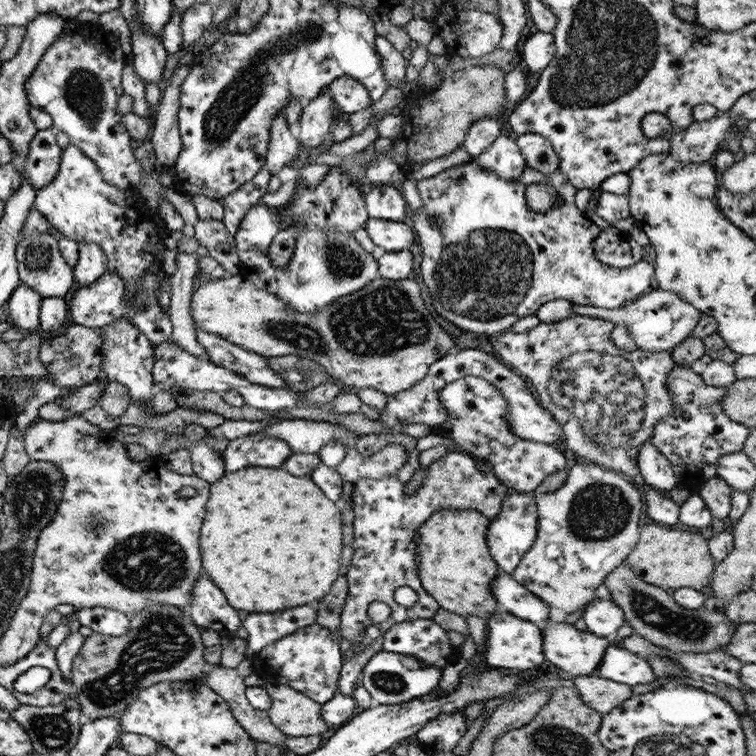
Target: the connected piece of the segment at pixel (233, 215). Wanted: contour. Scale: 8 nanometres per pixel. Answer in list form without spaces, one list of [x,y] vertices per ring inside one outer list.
[[[264,166],[253,180],[246,182],[239,191],[232,192],[225,197],[225,200],[219,202],[223,208],[220,221],[224,224],[230,237],[237,234],[238,223],[246,212],[268,193],[267,187],[270,180],[270,172]]]

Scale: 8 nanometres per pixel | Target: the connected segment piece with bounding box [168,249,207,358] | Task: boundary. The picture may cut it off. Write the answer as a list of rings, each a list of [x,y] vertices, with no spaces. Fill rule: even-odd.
[[[176,250],[176,271],[170,275],[170,322],[173,326],[171,340],[186,352],[201,358],[207,358],[206,349],[197,341],[195,322],[192,320],[191,297],[196,288],[193,279],[198,267],[197,254],[188,254]]]

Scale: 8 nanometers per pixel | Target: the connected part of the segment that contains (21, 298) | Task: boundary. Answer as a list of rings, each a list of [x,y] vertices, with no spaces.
[[[19,283],[10,300],[7,303],[9,322],[18,327],[24,334],[39,330],[41,322],[39,311],[41,308],[41,296],[34,292],[30,286]]]

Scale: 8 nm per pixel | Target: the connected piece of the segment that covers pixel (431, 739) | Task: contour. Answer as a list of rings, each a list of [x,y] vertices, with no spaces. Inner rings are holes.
[[[457,710],[430,720],[415,734],[415,739],[421,742],[427,752],[452,753],[468,729],[465,710]]]

